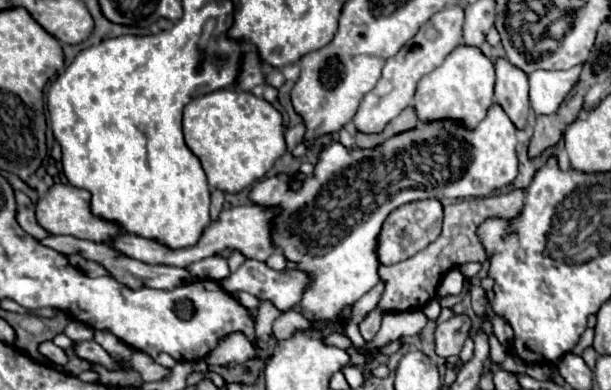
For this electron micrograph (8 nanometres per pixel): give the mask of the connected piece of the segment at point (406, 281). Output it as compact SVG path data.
M516 188L516 190L510 190L500 196L472 198L472 200L462 200L462 202L444 206L444 228L436 242L428 244L424 250L420 250L418 254L414 254L412 258L408 258L400 264L380 266L380 278L386 282L386 288L384 288L384 294L382 294L378 306L360 324L362 338L372 340L374 334L380 330L382 310L384 312L406 312L406 310L424 308L436 296L436 288L440 284L442 272L448 272L448 270L456 268L458 264L466 264L466 262L484 262L486 252L476 236L478 224L490 216L504 216L504 218L516 216L520 212L522 204L524 204L524 190Z

